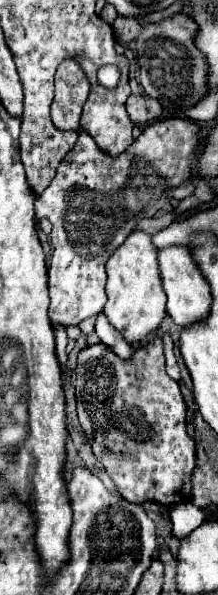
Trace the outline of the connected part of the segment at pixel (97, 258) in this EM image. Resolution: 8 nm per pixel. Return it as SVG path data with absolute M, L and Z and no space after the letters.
M178 117L162 119L162 121L156 121L156 123L148 125L148 127L144 129L144 133L142 133L120 157L110 157L110 155L106 155L104 151L100 151L100 149L96 147L96 143L90 141L90 135L86 135L86 133L82 133L82 135L78 137L78 143L74 145L74 149L72 149L72 151L68 153L68 157L64 157L64 161L60 163L58 173L56 173L56 177L52 179L50 187L48 187L42 195L36 197L36 217L46 217L46 219L52 223L50 243L52 243L54 253L52 253L52 261L50 261L50 269L48 269L48 277L50 277L48 287L50 287L50 323L52 323L54 329L56 329L58 325L64 325L64 327L78 325L78 323L84 321L86 317L92 317L92 315L96 315L96 313L102 311L102 307L104 307L104 303L106 303L104 285L106 285L106 263L108 263L110 255L126 241L126 237L132 233L134 225L136 225L140 219L152 217L152 215L156 213L156 209L160 209L160 205L162 205L162 203L166 201L166 197L168 197L170 187L176 187L176 185L180 185L182 181L186 181L186 179L192 177L194 153L196 153L196 147L200 149L200 145L202 145L202 141L198 139L198 127L196 127L196 123L192 123L190 119L178 119Z

